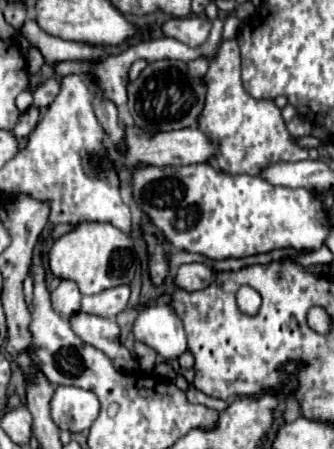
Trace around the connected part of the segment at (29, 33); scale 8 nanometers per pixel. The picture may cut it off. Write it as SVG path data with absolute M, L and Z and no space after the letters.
M32 19L24 21L24 25L18 29L18 35L22 35L24 39L28 39L28 43L38 47L48 63L82 61L82 59L96 59L98 61L104 57L102 47L88 47L88 45L76 43L76 41L64 41L60 37L52 37L52 35L44 33L36 25L36 21L32 21Z

